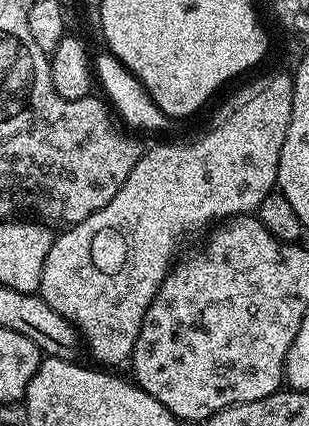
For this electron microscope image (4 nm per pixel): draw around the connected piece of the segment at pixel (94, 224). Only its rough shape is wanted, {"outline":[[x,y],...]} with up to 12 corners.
{"outline":[[293,80],[144,151],[62,229],[39,296],[94,363],[133,357],[184,238],[274,193]]}

